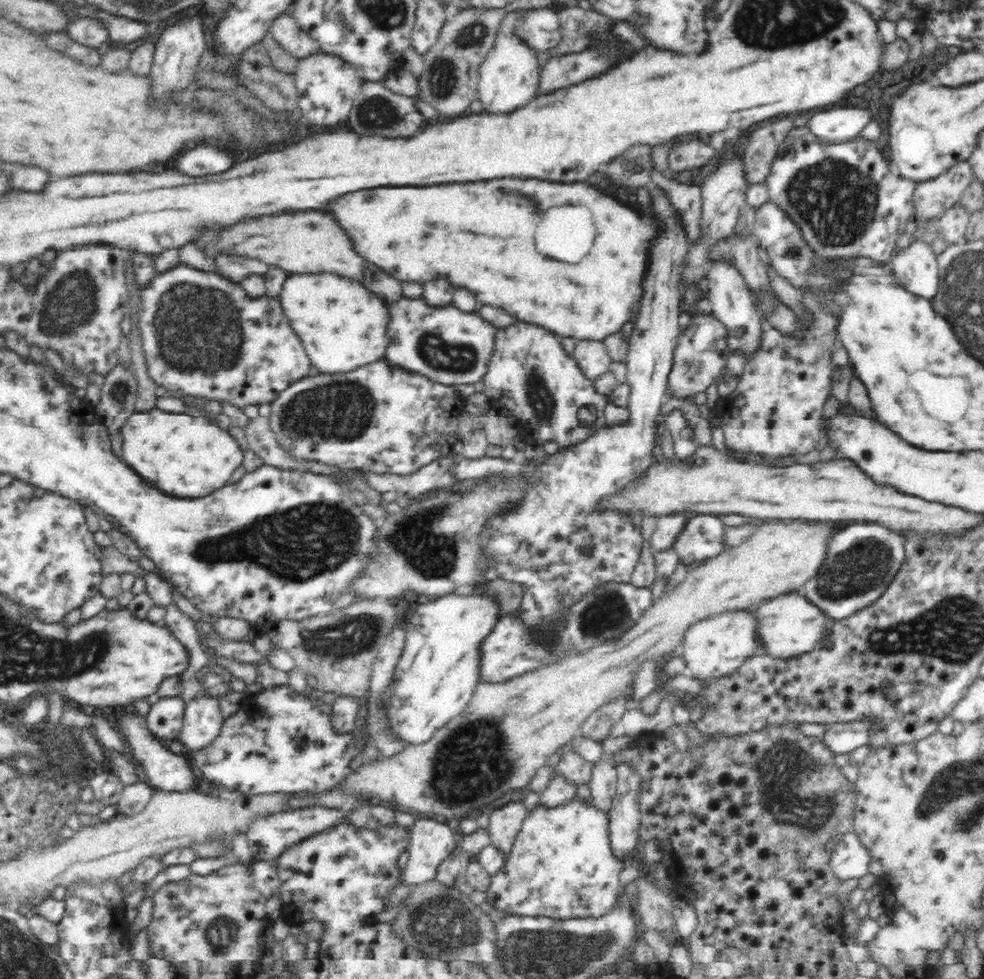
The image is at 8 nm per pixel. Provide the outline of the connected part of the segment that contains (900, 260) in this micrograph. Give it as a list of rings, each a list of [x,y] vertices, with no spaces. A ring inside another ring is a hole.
[[[922,238],[906,248],[892,252],[888,264],[894,271],[894,276],[910,292],[927,299],[936,294],[940,279],[937,255],[931,244],[926,244]]]

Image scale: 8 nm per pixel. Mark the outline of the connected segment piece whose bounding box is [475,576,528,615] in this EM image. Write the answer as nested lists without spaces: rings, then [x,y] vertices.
[[[497,577],[486,584],[481,584],[476,592],[490,593],[500,601],[502,614],[518,614],[524,604],[524,596],[526,596],[526,585],[520,582],[506,580],[502,577]]]

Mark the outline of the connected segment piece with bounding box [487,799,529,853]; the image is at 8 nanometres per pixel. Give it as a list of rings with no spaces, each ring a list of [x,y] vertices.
[[[522,799],[493,810],[487,827],[492,844],[508,853],[528,812]]]

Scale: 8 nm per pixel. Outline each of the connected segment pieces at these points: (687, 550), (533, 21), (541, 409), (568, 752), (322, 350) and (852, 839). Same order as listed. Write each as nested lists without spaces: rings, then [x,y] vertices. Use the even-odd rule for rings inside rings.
[[[712,515],[690,516],[674,536],[672,551],[688,569],[720,554],[724,524]]]
[[[545,6],[525,14],[521,36],[542,55],[559,47],[564,38],[560,18]]]
[[[517,317],[509,326],[495,328],[492,351],[481,382],[484,386],[482,392],[491,405],[510,410],[522,424],[520,428],[530,431],[539,444],[556,442],[568,448],[594,436],[599,427],[608,427],[604,410],[612,399],[597,391],[594,381],[586,377],[576,359],[562,348],[558,338],[560,336],[548,332],[547,328]],[[586,404],[593,404],[598,409],[599,427],[584,429],[578,425],[576,410]]]
[[[573,738],[566,742],[558,751],[560,760],[555,765],[555,770],[564,775],[575,785],[588,783],[593,765],[575,749]]]
[[[291,274],[284,280],[278,303],[286,322],[304,346],[315,370],[330,374],[350,372],[362,364],[370,364],[378,358],[383,358],[389,341],[386,338],[387,304],[384,306],[382,300],[376,294],[368,292],[362,284],[356,284],[352,280],[334,274],[304,274],[304,276]]]
[[[851,830],[842,836],[833,848],[830,867],[838,878],[844,881],[859,879],[870,873],[870,866],[874,856],[869,848],[866,848],[860,837]]]

